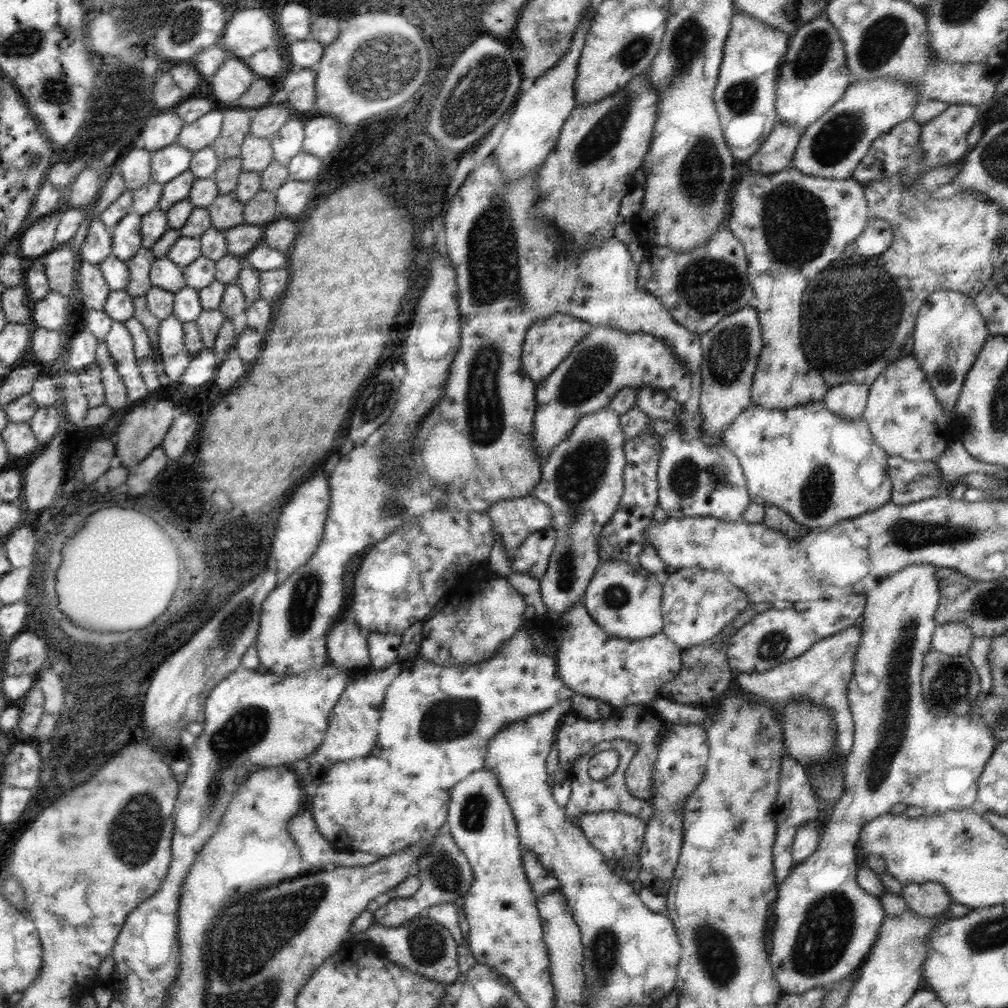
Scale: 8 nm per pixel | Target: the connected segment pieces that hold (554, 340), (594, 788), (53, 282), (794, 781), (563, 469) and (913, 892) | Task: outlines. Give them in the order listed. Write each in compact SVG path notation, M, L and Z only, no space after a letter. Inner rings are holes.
M556 313L537 320L526 333L521 352L521 369L536 384L544 380L569 354L573 348L586 339L591 324L575 318L571 314Z
M610 740L594 745L591 749L586 750L584 756L581 756L575 762L573 768L568 772L571 782L571 795L565 806L566 822L572 822L578 826L578 818L586 816L586 813L601 813L608 811L622 811L636 816L639 820L648 823L654 814L653 806L649 801L639 799L630 794L625 783L625 772L636 754L639 746L629 740ZM600 751L616 751L619 754L619 765L617 769L604 780L594 780L589 775L589 760Z
M57 246L42 256L45 273L52 291L70 297L76 289L76 253L73 248Z
M786 754L781 762L777 801L774 808L778 824L771 854L775 883L778 885L790 874L796 864L792 856L792 843L797 828L810 822L818 823L818 800L811 786L808 771L806 766L801 765L792 755Z
M604 407L584 415L570 431L570 434L567 434L558 446L544 456L541 464L541 475L531 496L547 504L553 514L551 527L555 530L554 546L550 554L548 569L539 580L539 584L542 600L548 610L548 623L554 634L560 617L583 598L592 576L600 566L598 537L605 524L616 512L624 492L623 468L626 464L624 445L624 433L619 421L619 414L609 407Z
M938 882L906 884L900 896L909 908L920 916L942 914L953 903L945 886Z

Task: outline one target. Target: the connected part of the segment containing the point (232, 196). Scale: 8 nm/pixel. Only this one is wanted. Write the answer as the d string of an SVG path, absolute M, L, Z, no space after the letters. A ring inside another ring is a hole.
M235 191L218 195L214 202L207 207L211 227L225 231L238 224L243 224L243 203L237 199Z

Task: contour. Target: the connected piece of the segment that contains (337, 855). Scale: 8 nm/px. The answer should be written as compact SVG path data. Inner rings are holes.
M301 809L289 820L287 826L292 840L301 852L307 867L316 866L322 871L336 866L364 866L377 856L356 851L338 851L316 830L310 809Z

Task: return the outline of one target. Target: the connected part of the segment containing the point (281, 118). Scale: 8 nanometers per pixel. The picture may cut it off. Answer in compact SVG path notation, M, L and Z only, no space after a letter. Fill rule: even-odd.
M278 105L259 107L250 113L249 134L256 138L270 138L292 118L287 108Z

